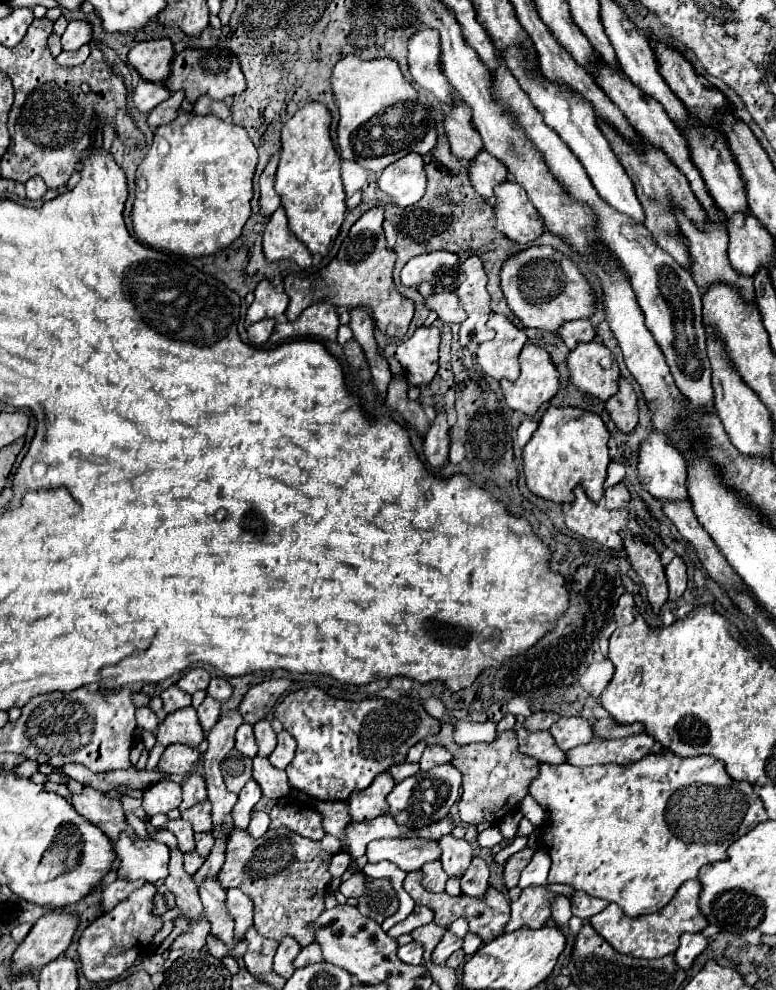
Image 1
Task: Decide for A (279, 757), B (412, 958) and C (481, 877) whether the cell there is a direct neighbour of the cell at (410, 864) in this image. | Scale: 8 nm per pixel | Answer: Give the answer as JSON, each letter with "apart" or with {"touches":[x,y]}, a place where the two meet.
{"A":"apart","B":"apart","C":"apart"}

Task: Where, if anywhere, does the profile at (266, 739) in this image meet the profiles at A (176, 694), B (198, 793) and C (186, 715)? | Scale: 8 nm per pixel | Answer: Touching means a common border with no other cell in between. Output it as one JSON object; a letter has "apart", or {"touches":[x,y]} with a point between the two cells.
{"A":"apart","B":"apart","C":"apart"}

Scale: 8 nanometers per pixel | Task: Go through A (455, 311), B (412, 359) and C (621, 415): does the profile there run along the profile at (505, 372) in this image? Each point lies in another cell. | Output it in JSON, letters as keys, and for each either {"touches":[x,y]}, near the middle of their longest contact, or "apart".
{"A":"apart","B":"apart","C":"apart"}

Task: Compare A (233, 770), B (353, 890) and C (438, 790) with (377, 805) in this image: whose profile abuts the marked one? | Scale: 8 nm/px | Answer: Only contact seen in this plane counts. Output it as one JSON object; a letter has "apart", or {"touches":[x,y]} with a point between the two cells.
{"A":"apart","B":"apart","C":{"touches":[386,797]}}

